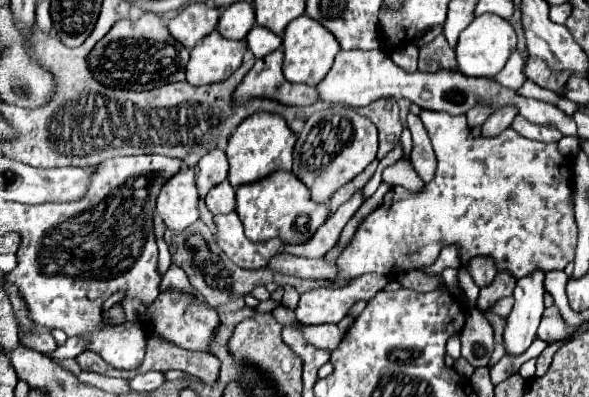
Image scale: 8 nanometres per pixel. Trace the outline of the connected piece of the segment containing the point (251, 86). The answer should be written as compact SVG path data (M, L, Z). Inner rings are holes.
M282 49L258 59L250 73L244 77L244 81L238 85L232 105L238 107L240 103L246 103L254 97L266 97L280 101L284 105L312 105L316 103L318 91L308 85L294 85L282 77L282 61L284 53Z

